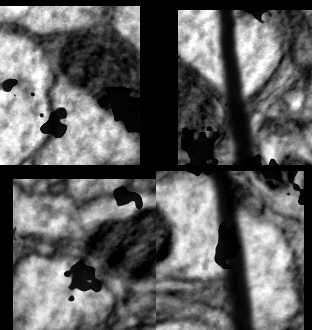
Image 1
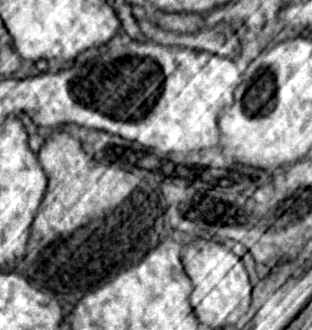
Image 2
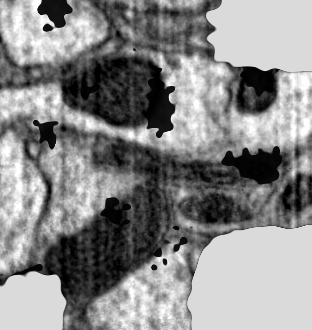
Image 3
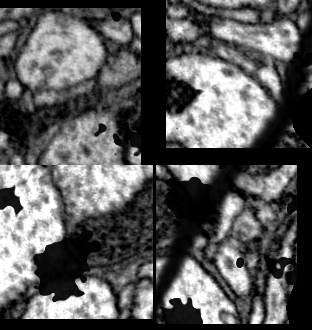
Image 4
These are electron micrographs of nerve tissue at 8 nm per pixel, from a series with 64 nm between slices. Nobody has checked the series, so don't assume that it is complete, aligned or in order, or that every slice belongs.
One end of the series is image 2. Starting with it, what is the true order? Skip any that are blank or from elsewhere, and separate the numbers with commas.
2, 3, 1, 4

